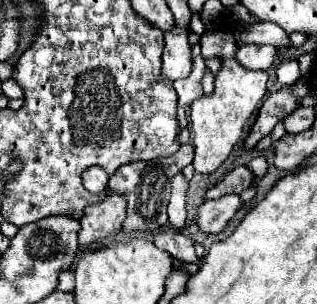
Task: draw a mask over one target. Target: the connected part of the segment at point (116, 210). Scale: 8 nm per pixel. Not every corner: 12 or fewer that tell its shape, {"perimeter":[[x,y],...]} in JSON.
{"perimeter":[[117,193],[91,205],[81,219],[79,249],[115,237],[125,219]]}

